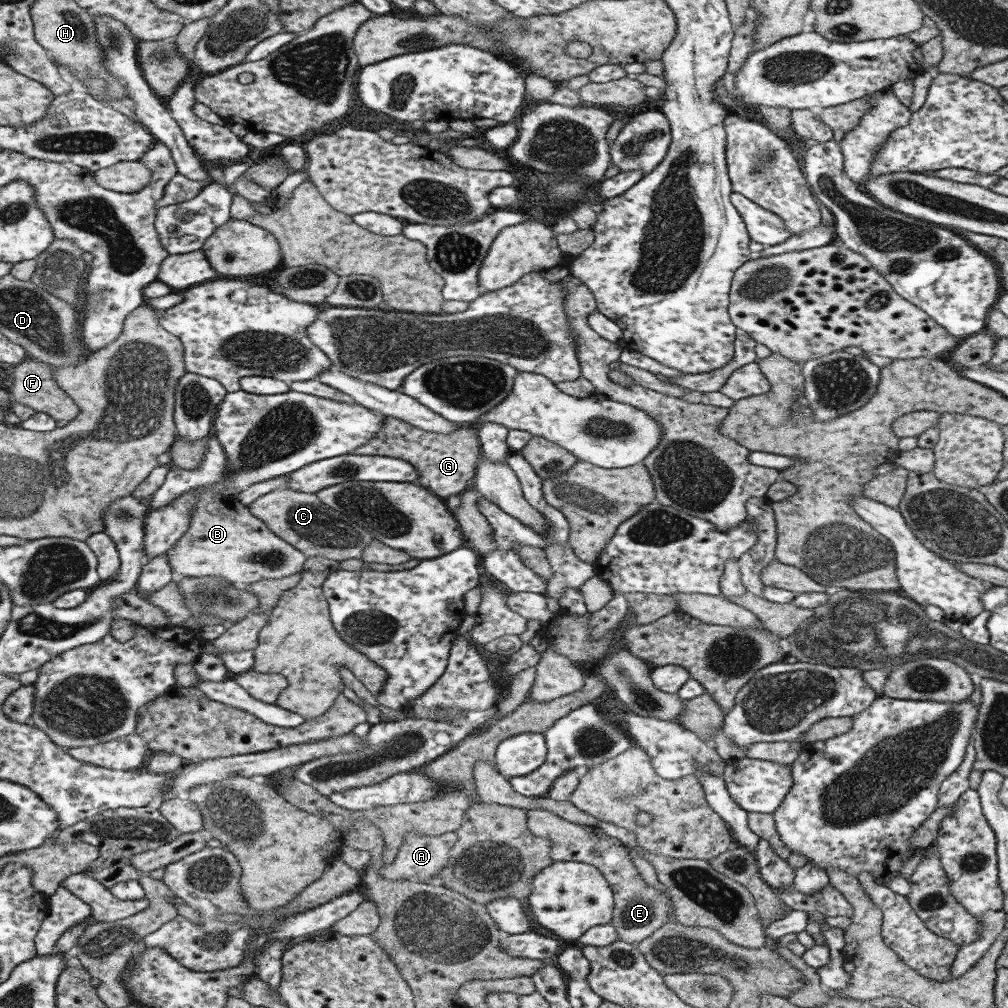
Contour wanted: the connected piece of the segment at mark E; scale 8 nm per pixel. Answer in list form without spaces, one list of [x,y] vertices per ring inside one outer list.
[[[548,810],[528,811],[527,826],[533,836],[542,837],[552,843],[552,850],[549,852],[551,860],[590,864],[604,876],[613,890],[615,907],[611,923],[616,929],[619,940],[638,944],[663,924],[670,922],[667,910],[672,900],[668,894],[646,885],[628,855],[629,848],[619,839],[607,836],[597,825],[574,824]]]

